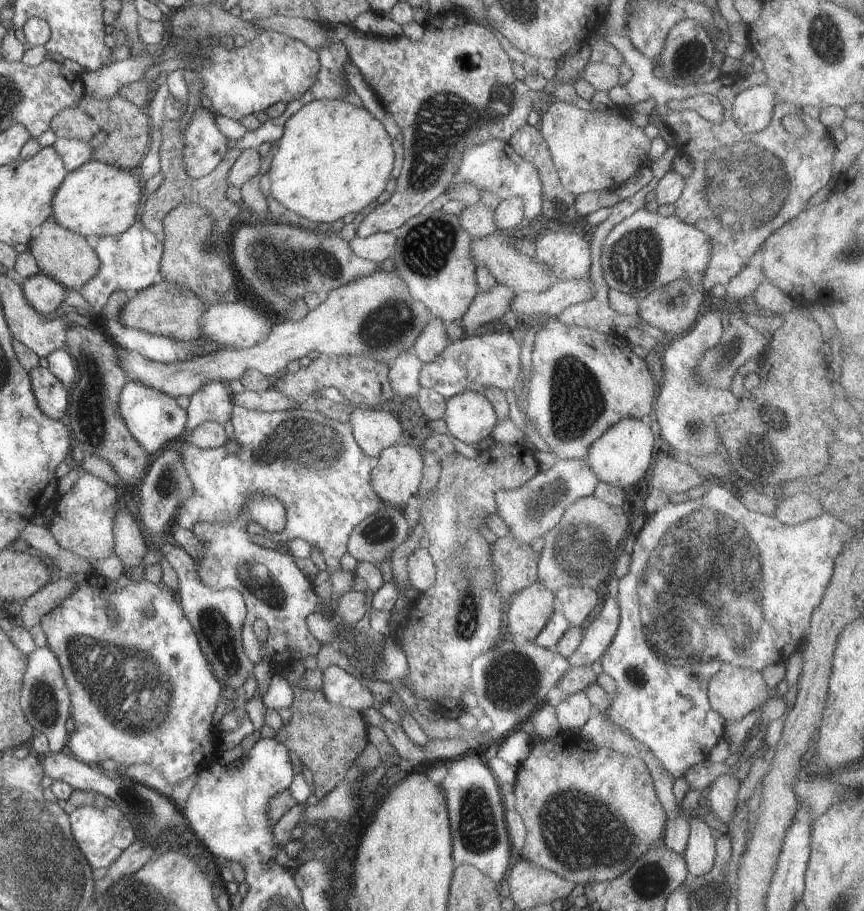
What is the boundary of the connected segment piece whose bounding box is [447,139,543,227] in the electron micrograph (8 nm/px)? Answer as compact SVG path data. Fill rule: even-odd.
M492 139L485 141L476 148L468 147L465 150L461 163L454 174L452 184L448 186L449 193L452 196L453 188L461 185L463 182L474 184L480 194L481 191L492 192L502 201L510 197L523 198L525 207L525 217L531 219L535 226L541 227L541 214L543 212L542 183L539 177L539 170L524 160L513 148L510 143L503 140Z

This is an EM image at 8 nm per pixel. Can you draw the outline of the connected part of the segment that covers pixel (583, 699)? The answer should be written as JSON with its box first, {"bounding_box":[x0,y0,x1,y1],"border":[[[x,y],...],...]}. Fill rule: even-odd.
{"bounding_box":[555,691,594,730],"border":[[[584,691],[564,696],[555,708],[561,730],[581,728],[594,712],[590,699]]]}

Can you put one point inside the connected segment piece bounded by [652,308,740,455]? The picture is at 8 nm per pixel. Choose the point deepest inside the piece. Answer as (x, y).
(685, 410)

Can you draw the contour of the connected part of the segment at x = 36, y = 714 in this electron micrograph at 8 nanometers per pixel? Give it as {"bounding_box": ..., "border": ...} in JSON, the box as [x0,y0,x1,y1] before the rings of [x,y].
{"bounding_box":[22,647,70,753],"border":[[[38,647],[28,656],[29,666],[24,678],[22,692],[22,707],[26,720],[33,726],[36,734],[42,733],[48,739],[49,750],[53,753],[60,752],[66,742],[70,740],[70,734],[66,730],[66,720],[70,716],[70,688],[66,688],[64,682],[63,665],[59,657],[49,647]]]}

